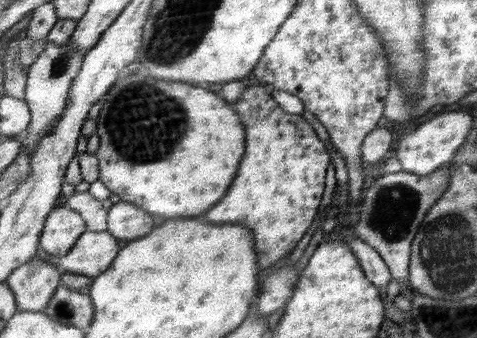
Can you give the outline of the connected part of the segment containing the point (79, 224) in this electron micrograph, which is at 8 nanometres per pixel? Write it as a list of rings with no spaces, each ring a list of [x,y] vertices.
[[[65,204],[49,215],[41,247],[50,255],[63,258],[76,247],[87,231],[88,221],[81,212]]]

